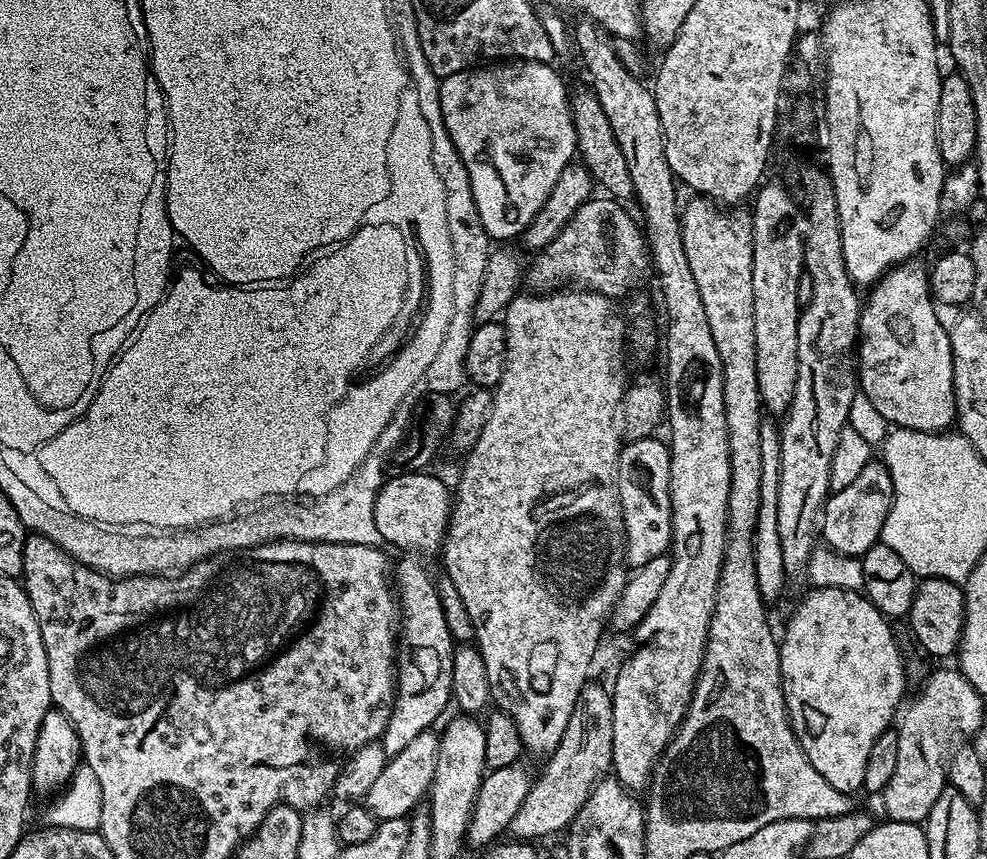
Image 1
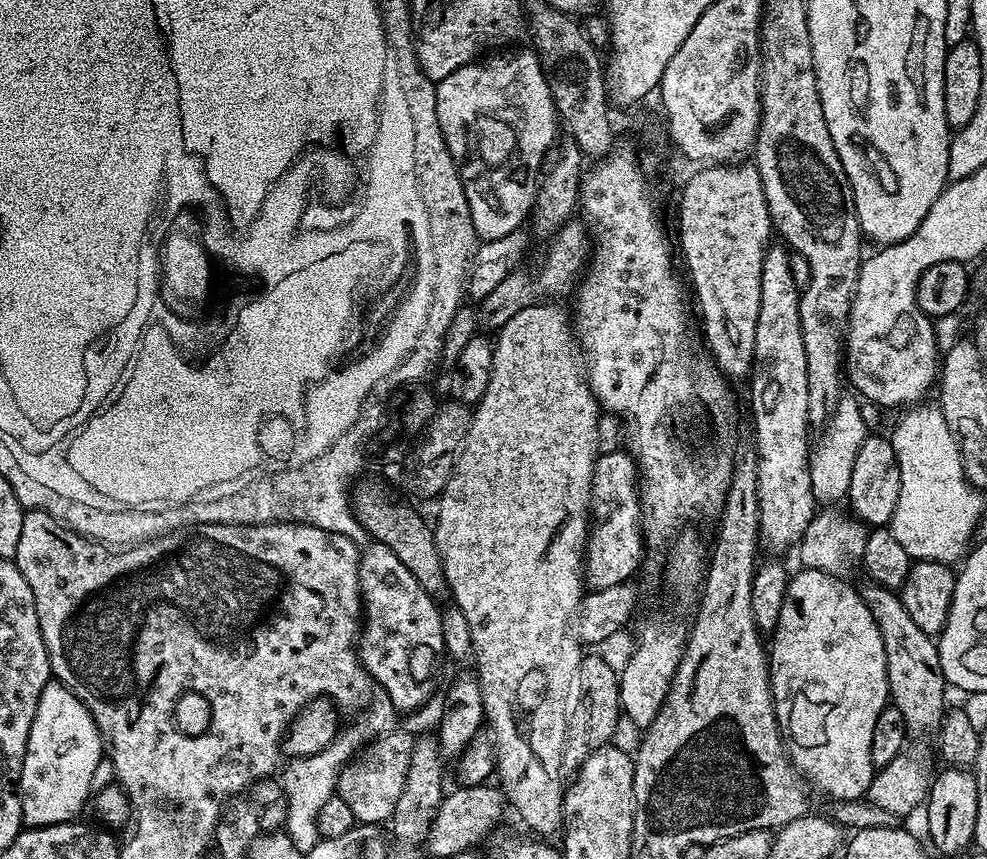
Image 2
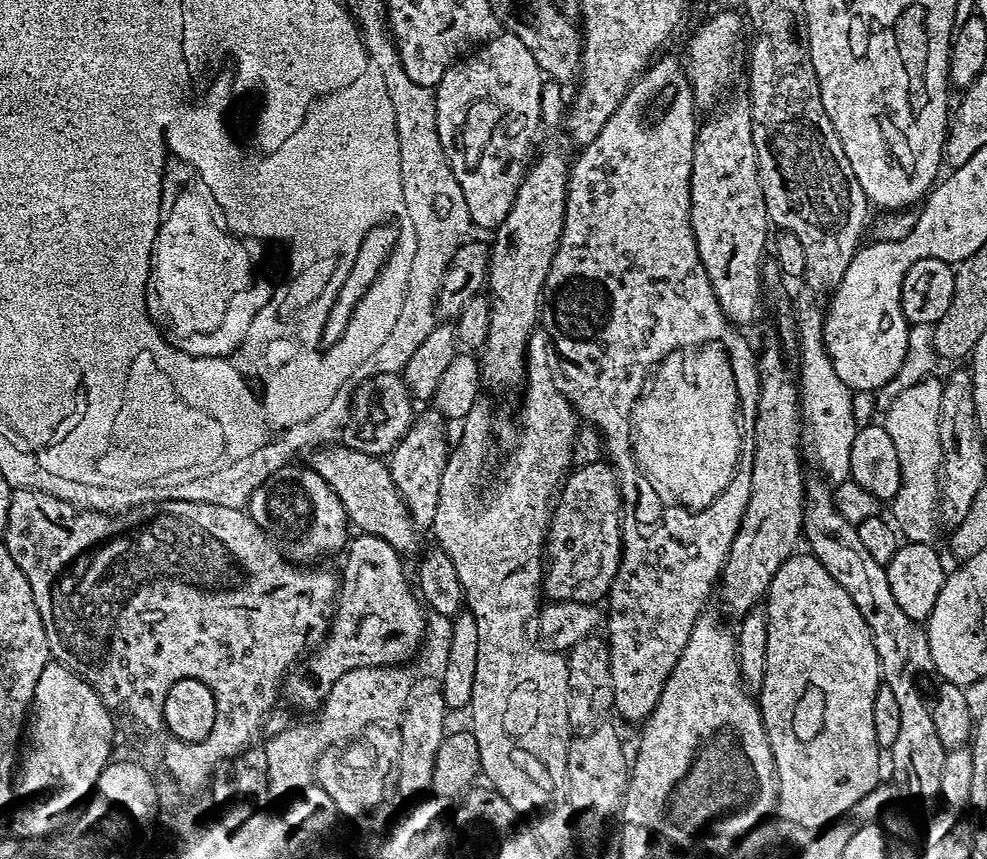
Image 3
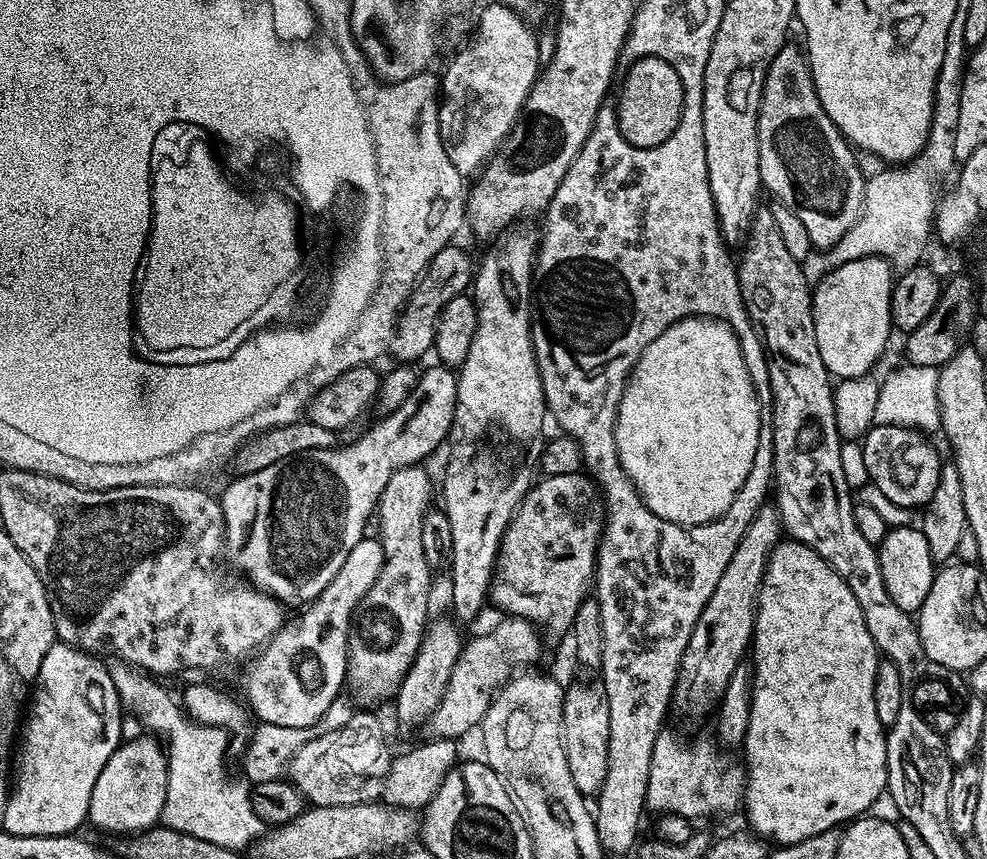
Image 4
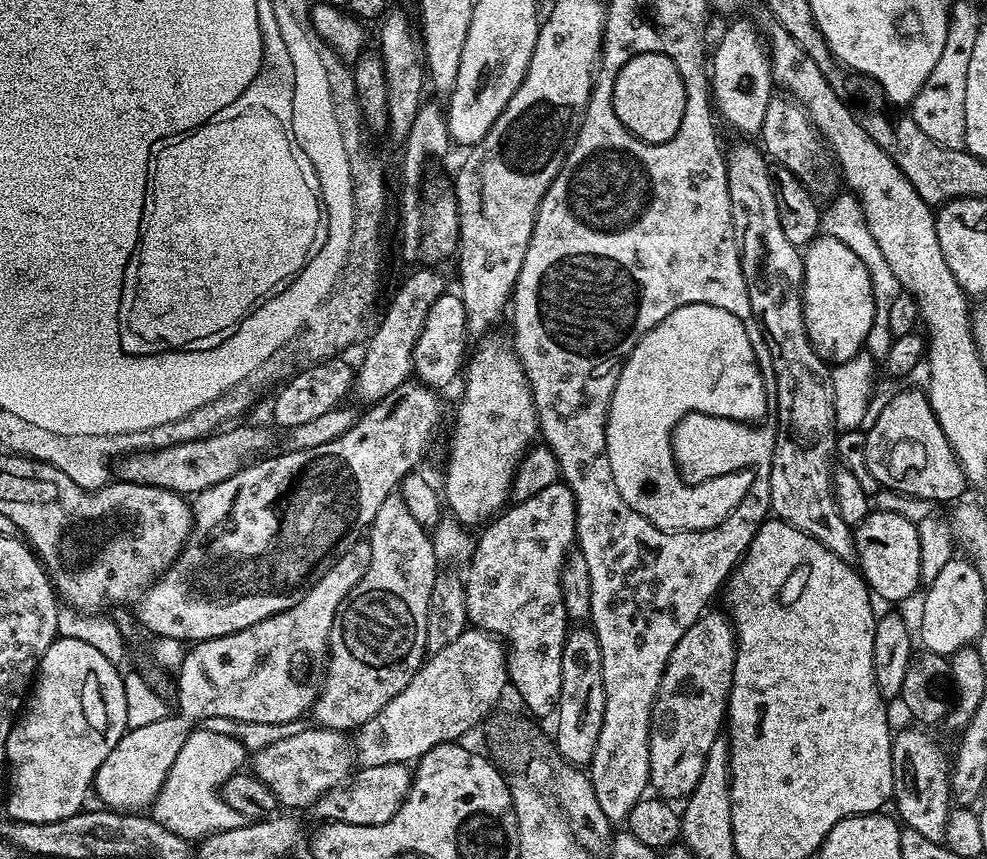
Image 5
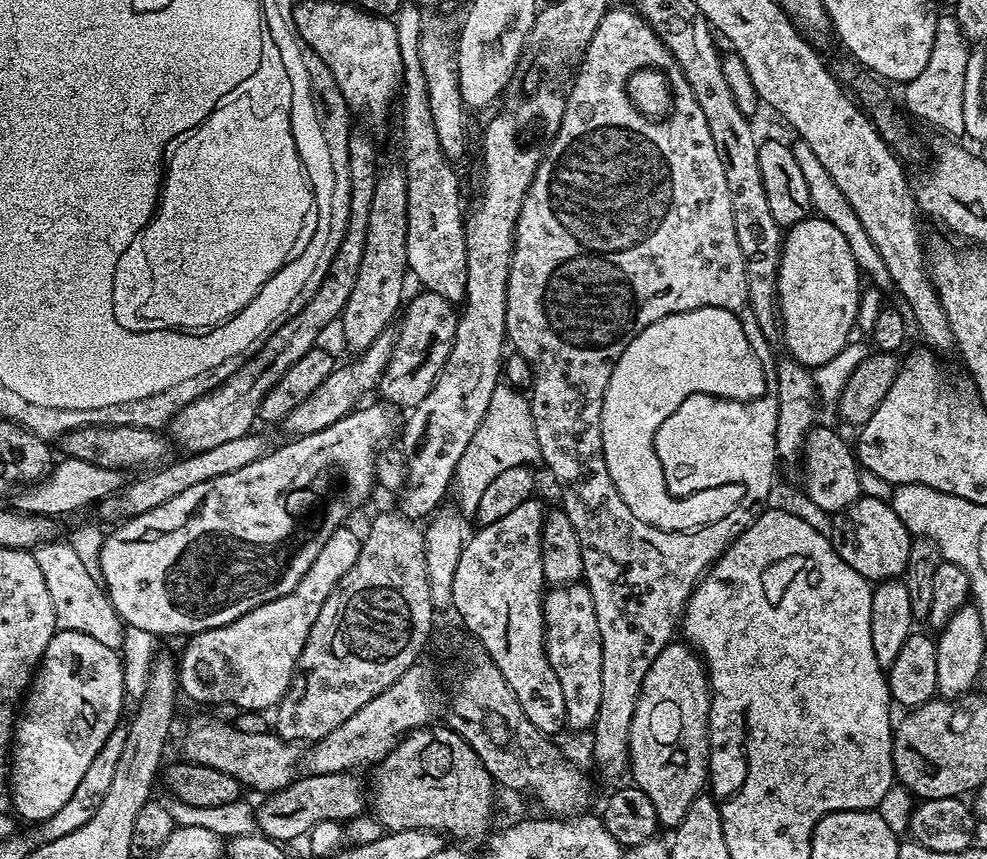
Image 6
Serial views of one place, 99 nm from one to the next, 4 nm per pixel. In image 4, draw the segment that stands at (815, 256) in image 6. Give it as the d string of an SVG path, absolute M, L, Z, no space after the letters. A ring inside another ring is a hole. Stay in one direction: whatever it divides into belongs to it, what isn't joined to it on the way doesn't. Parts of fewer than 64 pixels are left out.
M874 255L846 261L825 274L820 284L815 285L812 293L812 317L814 318L814 334L818 338L818 354L822 354L822 362L826 370L840 380L858 379L872 372L871 368L880 360L888 339L894 335L892 326L892 285L894 268L883 255Z

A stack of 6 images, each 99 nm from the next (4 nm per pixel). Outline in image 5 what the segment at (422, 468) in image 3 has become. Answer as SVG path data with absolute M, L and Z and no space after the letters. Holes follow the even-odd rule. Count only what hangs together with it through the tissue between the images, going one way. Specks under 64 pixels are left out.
M393 494L378 506L367 533L370 546L370 566L362 580L350 590L338 606L328 639L328 663L324 682L310 709L315 723L321 728L333 728L347 733L369 722L392 698L402 693L426 659L426 618L430 610L430 594L436 585L438 565L434 558L432 537L410 514L399 494Z

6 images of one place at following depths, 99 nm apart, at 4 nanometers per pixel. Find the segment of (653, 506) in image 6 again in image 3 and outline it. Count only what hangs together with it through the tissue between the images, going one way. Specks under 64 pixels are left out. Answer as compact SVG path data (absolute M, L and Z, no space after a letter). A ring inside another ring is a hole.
M705 343L705 348L696 348L693 352L689 350L681 350L679 352L672 352L665 356L659 364L656 365L654 371L651 373L650 379L647 381L646 387L641 392L640 397L636 400L636 405L632 407L632 449L634 450L634 458L636 464L640 467L640 471L656 485L661 493L673 496L675 503L681 508L689 510L699 510L701 508L708 508L716 501L718 494L722 494L722 490L726 490L734 480L740 462L742 462L741 455L741 421L738 419L740 410L740 402L738 390L735 389L736 379L734 378L734 370L732 369L732 361L728 359L728 353L724 351L723 347L717 346L715 343Z

